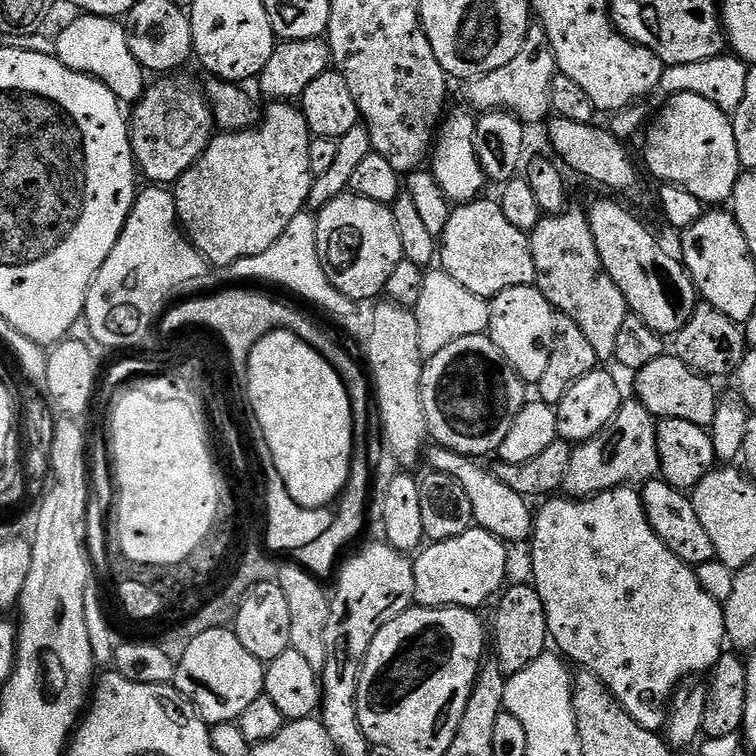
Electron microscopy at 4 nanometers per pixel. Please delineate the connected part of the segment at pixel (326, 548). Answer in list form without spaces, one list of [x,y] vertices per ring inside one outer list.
[[[360,412],[360,424],[352,424],[352,431],[354,433],[352,469],[344,491],[340,493],[338,501],[340,509],[335,509],[333,525],[326,531],[326,534],[319,535],[314,542],[294,553],[295,563],[301,568],[307,568],[317,578],[325,578],[324,576],[328,575],[331,577],[337,571],[338,561],[341,559],[340,551],[343,548],[353,547],[351,544],[364,532],[364,519],[368,516],[368,491],[372,488],[372,472],[368,469],[370,461],[364,457],[364,412]]]

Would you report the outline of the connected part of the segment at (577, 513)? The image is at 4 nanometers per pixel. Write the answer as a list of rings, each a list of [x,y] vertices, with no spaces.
[[[635,487],[611,488],[600,492],[597,496],[587,496],[584,500],[575,498],[548,498],[534,516],[530,545],[532,544],[532,576],[536,593],[542,598],[542,606],[548,623],[548,635],[551,643],[556,644],[555,651],[565,661],[579,666],[583,671],[596,673],[597,678],[614,694],[614,698],[646,730],[659,733],[668,723],[670,701],[676,689],[689,679],[691,672],[711,673],[720,656],[726,652],[726,637],[724,634],[724,606],[719,604],[698,583],[693,565],[685,560],[679,560],[675,554],[654,534],[650,522],[646,518],[646,510],[640,501],[640,493]]]

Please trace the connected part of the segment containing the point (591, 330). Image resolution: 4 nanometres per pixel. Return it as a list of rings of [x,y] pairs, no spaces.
[[[570,206],[557,216],[544,216],[530,239],[536,271],[535,288],[559,315],[578,322],[582,334],[590,338],[597,361],[615,361],[618,330],[630,313],[622,290],[614,286],[610,274],[606,274],[602,266],[602,258],[598,258],[598,246],[590,230],[587,211],[583,207]]]

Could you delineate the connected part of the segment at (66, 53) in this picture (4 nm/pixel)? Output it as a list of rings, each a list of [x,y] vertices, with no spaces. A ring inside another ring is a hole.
[[[80,14],[77,17],[77,20],[70,21],[61,30],[60,36],[55,37],[56,59],[70,70],[92,76],[102,82],[116,95],[117,100],[125,105],[135,105],[137,100],[144,97],[146,69],[130,51],[127,27],[119,19],[110,16]]]

